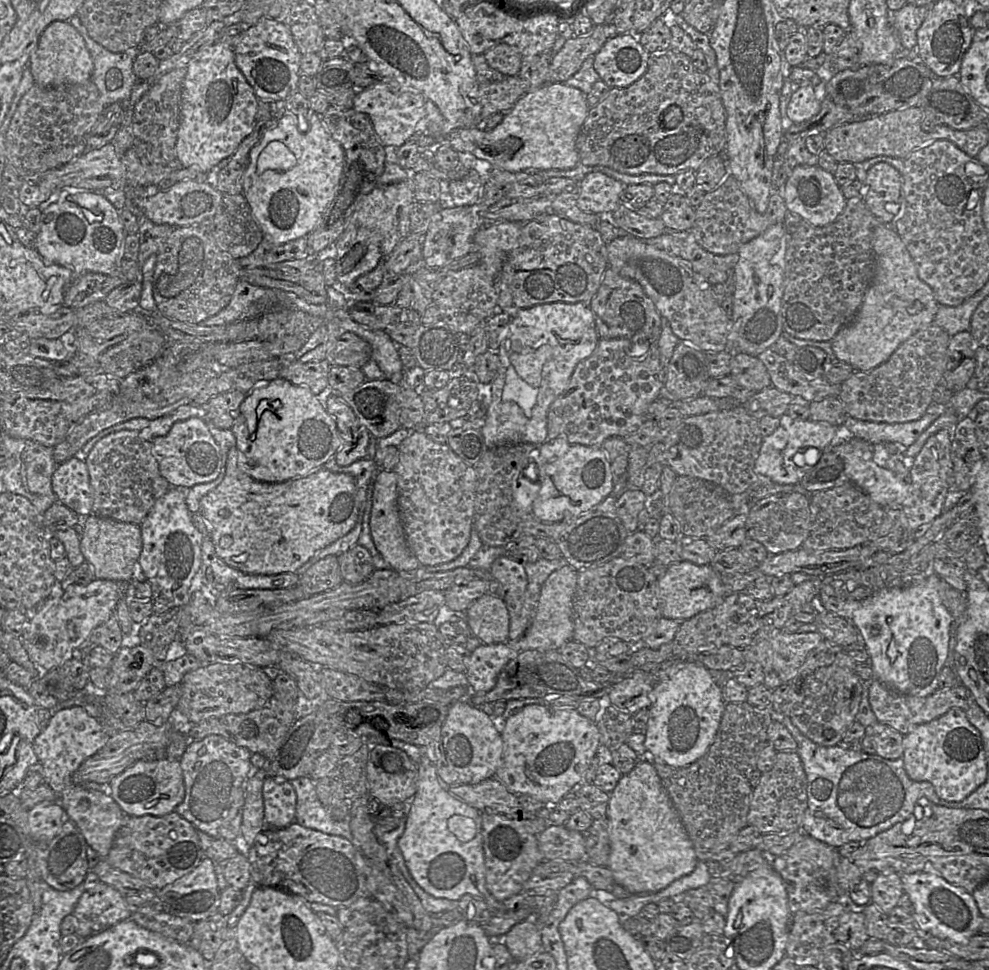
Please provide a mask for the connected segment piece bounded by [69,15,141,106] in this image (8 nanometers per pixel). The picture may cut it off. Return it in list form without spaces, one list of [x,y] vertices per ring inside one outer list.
[[[77,15],[70,18],[69,23],[83,37],[91,55],[94,68],[91,81],[98,89],[101,103],[104,106],[129,103],[132,89],[139,81],[133,72],[133,62],[141,53],[139,47],[132,47],[121,53],[113,53],[88,35]]]

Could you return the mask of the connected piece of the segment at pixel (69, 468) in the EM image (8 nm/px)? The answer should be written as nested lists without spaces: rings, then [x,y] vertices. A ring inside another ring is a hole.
[[[73,456],[58,464],[52,476],[52,489],[57,502],[64,504],[81,518],[91,515],[93,489],[84,460]]]

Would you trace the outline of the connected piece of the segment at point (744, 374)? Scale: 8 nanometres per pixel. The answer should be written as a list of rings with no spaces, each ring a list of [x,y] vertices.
[[[733,353],[730,375],[740,388],[751,392],[758,393],[772,386],[767,368],[757,356]]]

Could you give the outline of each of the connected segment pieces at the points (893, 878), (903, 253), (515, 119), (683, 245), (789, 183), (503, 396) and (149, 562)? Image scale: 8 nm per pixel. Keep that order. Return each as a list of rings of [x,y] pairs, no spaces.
[[[895,872],[880,873],[871,884],[871,902],[886,914],[898,905],[903,894],[901,875]]]
[[[878,223],[873,230],[874,275],[854,319],[831,340],[836,358],[850,364],[854,371],[869,371],[881,365],[907,339],[934,323],[939,303],[933,290],[923,282],[905,244],[892,225]]]
[[[562,82],[546,83],[536,89],[528,90],[492,130],[485,131],[476,127],[454,128],[444,137],[444,143],[448,143],[458,153],[469,152],[479,159],[486,160],[493,167],[510,173],[524,172],[528,168],[569,170],[580,163],[576,141],[589,109],[587,94],[580,89]]]
[[[666,227],[662,235],[645,241],[660,250],[687,260],[712,285],[725,283],[728,271],[734,269],[739,259],[738,252],[718,255],[707,251],[699,245],[690,230],[679,231]]]
[[[798,165],[786,181],[784,199],[788,211],[799,214],[813,226],[825,226],[834,222],[843,212],[847,199],[841,187],[836,183],[834,174],[818,165]]]
[[[555,302],[522,309],[513,318],[507,337],[498,349],[500,367],[491,384],[491,402],[485,417],[485,425],[480,430],[487,448],[503,444],[543,444],[547,440],[548,411],[551,404],[567,388],[576,366],[594,353],[599,341],[594,313],[586,303]]]
[[[170,487],[156,500],[139,525],[142,537],[142,550],[138,559],[140,570],[158,586],[160,596],[167,598],[174,607],[182,606],[190,599],[192,580],[202,563],[201,547],[204,539],[192,522],[182,489],[190,488]]]

